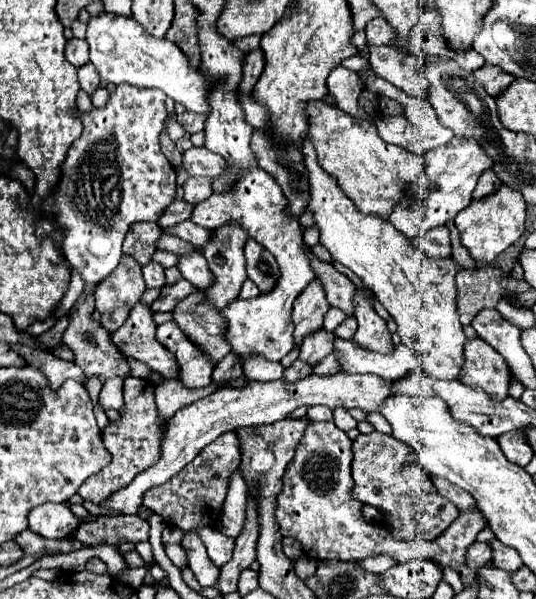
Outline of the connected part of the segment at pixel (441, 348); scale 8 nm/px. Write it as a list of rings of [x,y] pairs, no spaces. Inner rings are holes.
[[[309,137],[301,139],[301,155],[303,155],[303,165],[307,171],[307,193],[309,193],[309,203],[307,211],[313,213],[315,225],[319,229],[319,241],[325,245],[325,249],[331,253],[333,261],[341,263],[343,267],[351,269],[357,277],[363,279],[363,283],[375,293],[379,303],[389,311],[389,315],[397,323],[397,333],[401,337],[401,343],[409,345],[419,361],[421,367],[427,371],[431,379],[459,379],[459,371],[463,365],[463,343],[467,341],[463,333],[463,325],[459,323],[459,313],[455,305],[455,273],[459,271],[457,263],[447,257],[447,259],[427,259],[425,255],[419,255],[415,247],[411,247],[411,241],[399,233],[389,221],[377,217],[377,215],[363,215],[355,203],[341,191],[337,185],[335,177],[323,171],[323,167],[317,161],[317,153]]]

